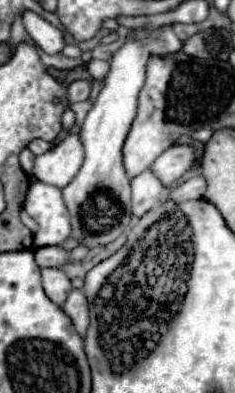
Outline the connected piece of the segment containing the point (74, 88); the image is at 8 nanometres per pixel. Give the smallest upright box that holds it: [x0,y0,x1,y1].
[68,81,92,103]

